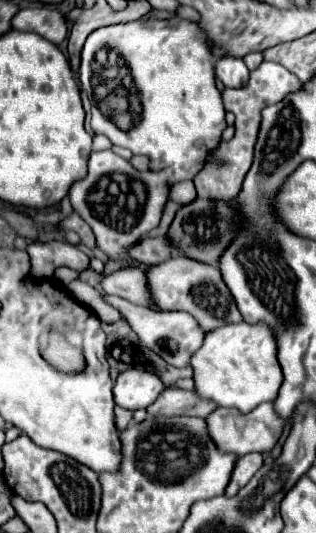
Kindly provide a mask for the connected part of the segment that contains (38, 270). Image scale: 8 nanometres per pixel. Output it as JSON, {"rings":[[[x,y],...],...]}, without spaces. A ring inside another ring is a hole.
{"rings":[[[48,240],[48,242],[32,242],[26,252],[30,254],[32,278],[48,280],[54,274],[54,268],[68,266],[76,272],[88,268],[88,256],[74,244]]]}

